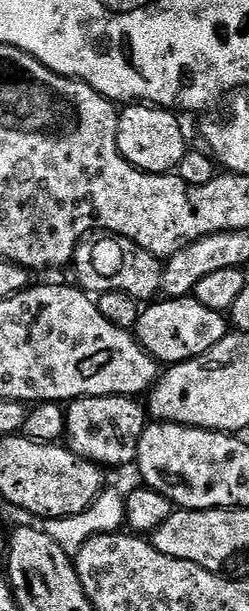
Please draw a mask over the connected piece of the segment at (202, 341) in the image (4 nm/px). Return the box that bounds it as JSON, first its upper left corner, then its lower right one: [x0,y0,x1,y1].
[133,296,229,366]

